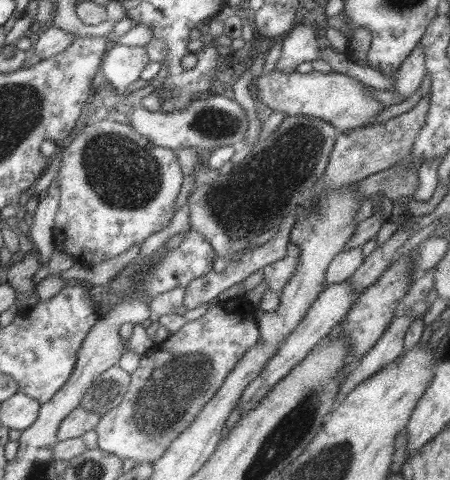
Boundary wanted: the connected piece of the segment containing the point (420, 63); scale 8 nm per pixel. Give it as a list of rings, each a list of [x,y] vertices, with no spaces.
[[[417,44],[399,65],[395,78],[395,92],[403,98],[409,98],[421,84],[425,76],[425,56],[421,44]]]

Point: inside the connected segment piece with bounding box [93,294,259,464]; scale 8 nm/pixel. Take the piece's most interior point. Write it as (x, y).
(174, 379)

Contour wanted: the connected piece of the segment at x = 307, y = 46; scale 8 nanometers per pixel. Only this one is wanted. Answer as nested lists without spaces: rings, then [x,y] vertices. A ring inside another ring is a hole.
[[[301,22],[287,32],[281,42],[281,54],[275,63],[277,72],[295,72],[298,64],[320,58],[314,28]]]

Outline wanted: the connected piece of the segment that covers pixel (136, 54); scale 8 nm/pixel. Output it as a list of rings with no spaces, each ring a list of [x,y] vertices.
[[[112,43],[103,55],[99,72],[103,74],[107,84],[117,90],[125,90],[131,82],[139,79],[141,71],[148,62],[145,46]]]

